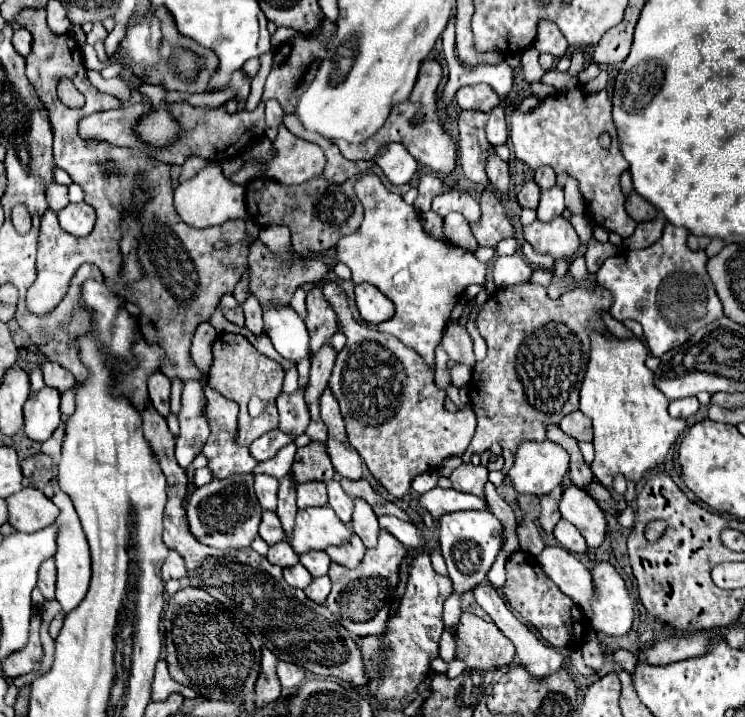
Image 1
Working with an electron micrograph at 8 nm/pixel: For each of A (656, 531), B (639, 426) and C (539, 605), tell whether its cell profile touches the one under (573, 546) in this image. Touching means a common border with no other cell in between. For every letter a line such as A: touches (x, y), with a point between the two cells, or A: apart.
A: apart
B: apart
C: apart

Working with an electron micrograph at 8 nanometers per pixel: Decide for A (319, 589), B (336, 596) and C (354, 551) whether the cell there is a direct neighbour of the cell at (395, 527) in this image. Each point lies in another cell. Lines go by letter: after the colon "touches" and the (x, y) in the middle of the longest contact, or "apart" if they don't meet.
A: apart
B: touches (395, 537)
C: apart

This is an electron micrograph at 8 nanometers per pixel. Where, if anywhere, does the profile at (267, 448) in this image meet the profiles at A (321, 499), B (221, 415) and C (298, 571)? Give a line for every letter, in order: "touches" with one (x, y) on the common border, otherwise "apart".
A: apart
B: touches (251, 456)
C: apart

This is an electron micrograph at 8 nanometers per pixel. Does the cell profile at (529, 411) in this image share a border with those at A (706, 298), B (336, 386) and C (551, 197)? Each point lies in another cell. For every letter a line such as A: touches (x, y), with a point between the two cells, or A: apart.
A: touches (609, 291)
B: touches (474, 429)
C: apart

